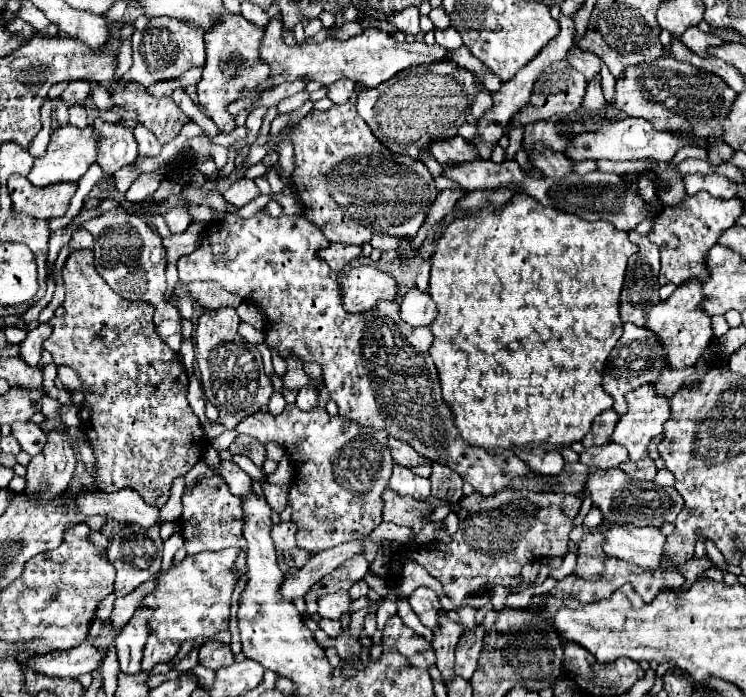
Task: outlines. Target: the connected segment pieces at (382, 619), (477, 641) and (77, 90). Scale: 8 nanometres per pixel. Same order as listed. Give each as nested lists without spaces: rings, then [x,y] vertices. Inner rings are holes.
[[[389,593],[383,600],[383,604],[377,610],[376,621],[377,628],[382,630],[391,615],[396,614],[397,611],[397,596]]]
[[[475,626],[461,634],[461,642],[457,642],[455,650],[455,674],[469,680],[477,668],[481,644],[483,644],[483,626]]]
[[[71,80],[69,86],[63,90],[63,100],[83,104],[91,96],[91,82],[89,80]],[[83,100],[83,102],[81,102]]]

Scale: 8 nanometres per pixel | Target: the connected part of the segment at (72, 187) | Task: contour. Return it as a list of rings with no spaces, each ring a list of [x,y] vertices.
[[[13,174],[9,178],[9,194],[13,198],[15,210],[43,220],[63,216],[69,208],[75,190],[77,190],[75,182],[59,182],[37,188],[19,174]]]

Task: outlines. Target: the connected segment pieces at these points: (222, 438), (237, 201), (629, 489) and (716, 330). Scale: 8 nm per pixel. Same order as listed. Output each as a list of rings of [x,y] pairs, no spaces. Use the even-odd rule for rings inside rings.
[[[225,430],[220,436],[213,439],[210,443],[215,450],[220,451],[227,449],[237,437],[237,432],[233,430]]]
[[[247,178],[235,180],[235,182],[223,192],[223,198],[225,198],[231,206],[235,206],[235,208],[245,206],[247,202],[255,200],[257,196],[259,196],[259,190],[257,190],[255,182],[253,182],[253,180],[247,180]]]
[[[619,468],[607,470],[591,470],[583,488],[583,496],[589,496],[593,506],[601,510],[603,518],[615,524],[633,524],[633,526],[655,526],[659,528],[663,522],[673,522],[673,518],[681,512],[683,500],[675,488],[663,488],[649,482],[639,482],[629,478]]]
[[[715,315],[711,317],[712,329],[715,338],[723,336],[730,328],[723,315]]]

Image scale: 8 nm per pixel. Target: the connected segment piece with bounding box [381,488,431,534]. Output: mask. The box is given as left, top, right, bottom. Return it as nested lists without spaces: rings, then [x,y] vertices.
[[[385,488],[385,494],[381,498],[383,498],[383,520],[385,522],[407,526],[415,534],[427,524],[425,516],[431,512],[429,502],[393,494],[393,490],[389,488]]]

